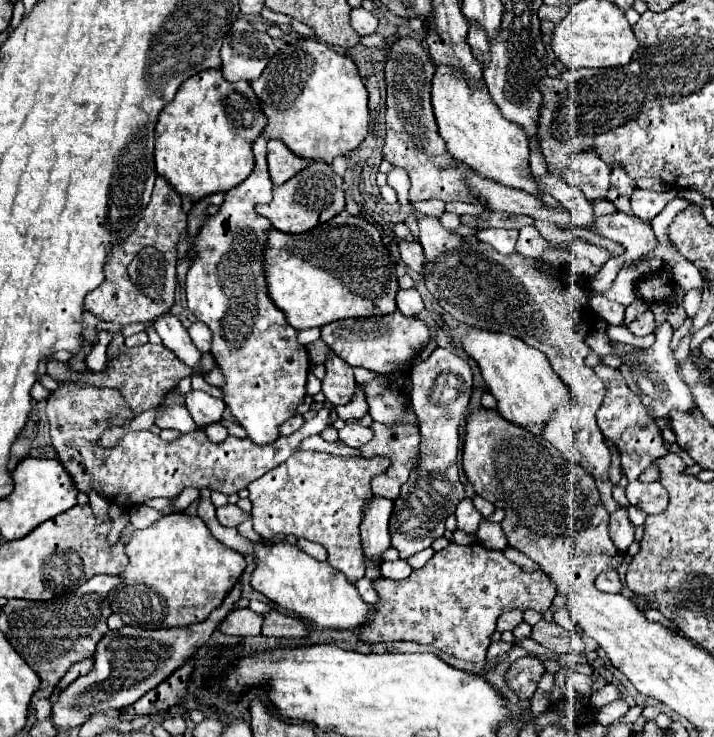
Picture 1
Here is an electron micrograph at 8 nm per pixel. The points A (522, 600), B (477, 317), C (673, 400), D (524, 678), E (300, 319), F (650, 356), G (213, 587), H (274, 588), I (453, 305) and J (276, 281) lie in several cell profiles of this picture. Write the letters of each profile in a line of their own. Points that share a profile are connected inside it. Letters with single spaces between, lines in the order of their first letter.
A
B I
C F
D
E J
G
H

